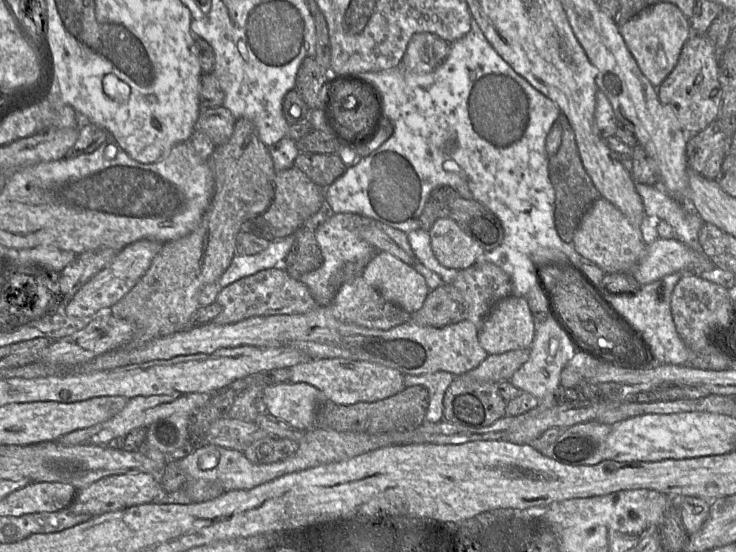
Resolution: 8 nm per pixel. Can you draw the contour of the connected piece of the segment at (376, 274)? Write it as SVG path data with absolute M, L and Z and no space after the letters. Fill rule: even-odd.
M376 251L361 276L387 301L410 314L422 307L430 291L423 276L413 266L386 251Z

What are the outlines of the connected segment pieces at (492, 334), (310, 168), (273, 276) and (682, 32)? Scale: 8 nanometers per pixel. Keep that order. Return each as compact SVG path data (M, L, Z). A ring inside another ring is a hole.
M510 295L497 302L478 329L478 340L488 355L530 349L537 322L526 297Z
M300 152L295 158L293 166L321 187L328 187L347 169L347 165L338 153Z
M282 267L270 268L237 280L224 287L216 298L221 307L221 313L212 322L217 324L232 324L255 316L303 314L318 306L307 286L291 277Z
M672 3L652 5L620 28L620 34L639 69L654 87L659 87L677 64L685 42L692 36L690 20Z

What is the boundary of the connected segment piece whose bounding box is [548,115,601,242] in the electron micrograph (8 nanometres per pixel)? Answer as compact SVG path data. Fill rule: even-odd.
M560 115L562 140L558 151L548 161L549 177L555 190L555 227L560 238L565 242L573 240L580 220L589 206L601 195L584 169L576 144L575 133L568 119Z

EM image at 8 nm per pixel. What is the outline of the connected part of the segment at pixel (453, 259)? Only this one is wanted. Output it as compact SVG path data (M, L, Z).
M450 218L437 219L429 230L433 254L438 262L454 269L464 269L485 253L458 224Z

